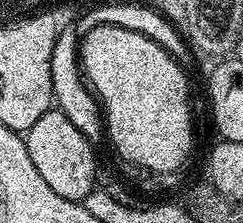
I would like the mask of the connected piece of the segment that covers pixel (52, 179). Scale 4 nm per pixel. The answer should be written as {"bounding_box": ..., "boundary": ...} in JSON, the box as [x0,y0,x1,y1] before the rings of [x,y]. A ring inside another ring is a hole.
{"bounding_box":[23,109,99,203],"boundary":[[[50,109],[43,113],[43,117],[39,117],[39,121],[35,121],[35,125],[31,125],[31,129],[24,132],[23,138],[27,145],[27,153],[31,153],[31,161],[35,161],[35,169],[39,169],[43,181],[47,181],[47,185],[51,185],[51,189],[55,189],[59,197],[67,197],[67,201],[80,203],[98,186],[99,170],[97,171],[97,155],[93,152],[94,144],[89,142],[83,133],[79,133],[75,125],[71,125],[71,121],[62,111]]]}

